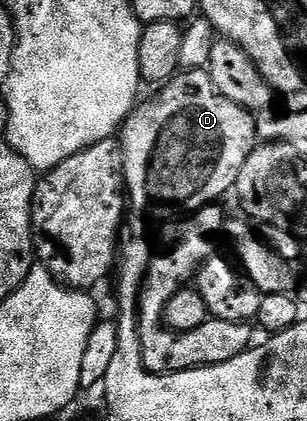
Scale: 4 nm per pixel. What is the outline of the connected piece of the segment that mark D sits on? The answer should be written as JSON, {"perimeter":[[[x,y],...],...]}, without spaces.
{"perimeter":[[[202,68],[179,73],[159,90],[162,91],[155,98],[135,105],[130,117],[122,123],[122,181],[129,205],[140,213],[150,218],[182,220],[233,191],[240,168],[244,168],[244,160],[248,160],[256,145],[255,115],[220,93],[209,73]]]}

